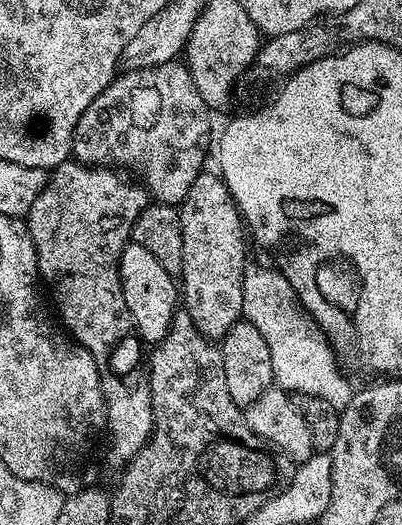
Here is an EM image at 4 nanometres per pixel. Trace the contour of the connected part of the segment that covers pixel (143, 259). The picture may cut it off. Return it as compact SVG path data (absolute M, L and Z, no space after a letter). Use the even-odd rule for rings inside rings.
M129 241L120 257L120 279L122 292L126 296L126 308L130 308L137 334L145 343L161 342L178 309L178 286L173 275L168 274L166 268L158 264L156 257L148 249L142 248L142 244Z

